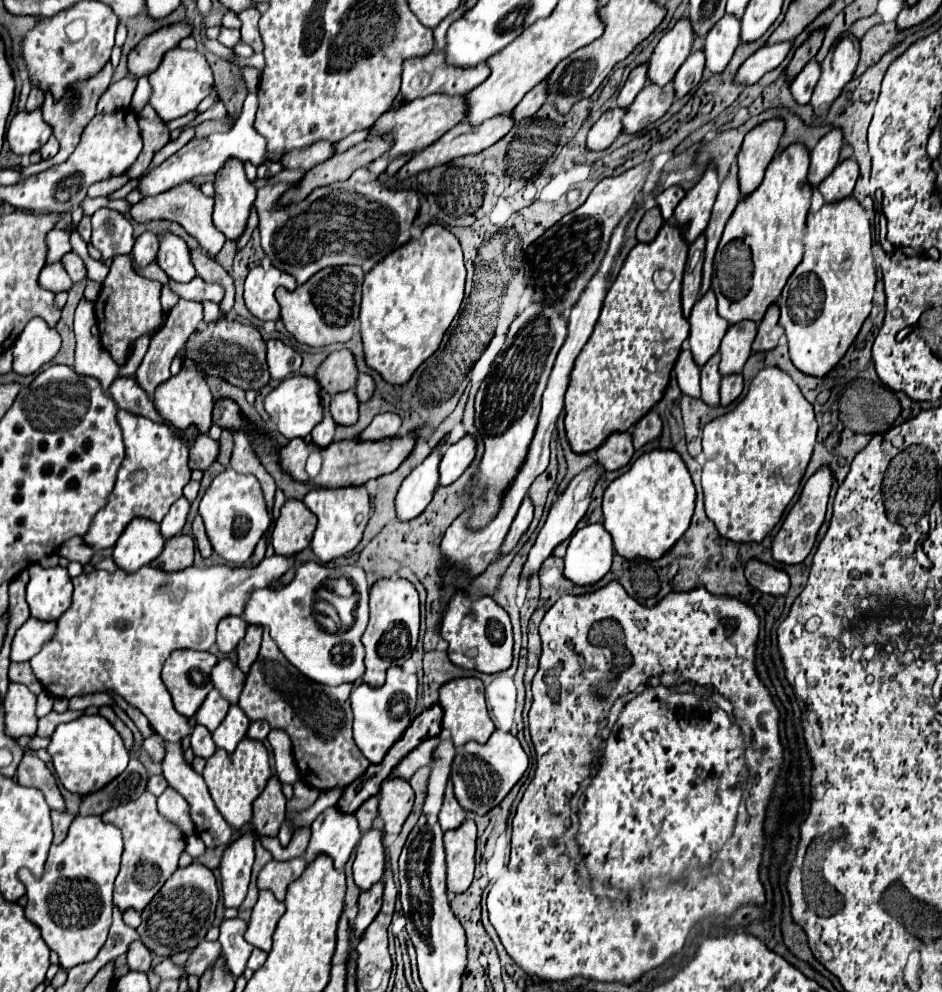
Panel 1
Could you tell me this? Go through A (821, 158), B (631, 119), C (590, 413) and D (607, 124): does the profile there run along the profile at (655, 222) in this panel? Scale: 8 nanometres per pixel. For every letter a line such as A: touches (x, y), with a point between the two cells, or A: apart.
A: apart
B: apart
C: touches (655, 236)
D: apart

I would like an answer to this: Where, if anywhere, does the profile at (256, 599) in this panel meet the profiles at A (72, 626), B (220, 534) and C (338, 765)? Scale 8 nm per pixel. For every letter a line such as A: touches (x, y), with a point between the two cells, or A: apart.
A: touches (248, 597)
B: apart
C: touches (296, 667)

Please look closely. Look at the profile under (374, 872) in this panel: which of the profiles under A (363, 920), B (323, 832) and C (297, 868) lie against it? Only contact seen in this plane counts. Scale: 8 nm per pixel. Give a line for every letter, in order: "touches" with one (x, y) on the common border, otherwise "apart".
A: touches (372, 885)
B: touches (358, 842)
C: apart

